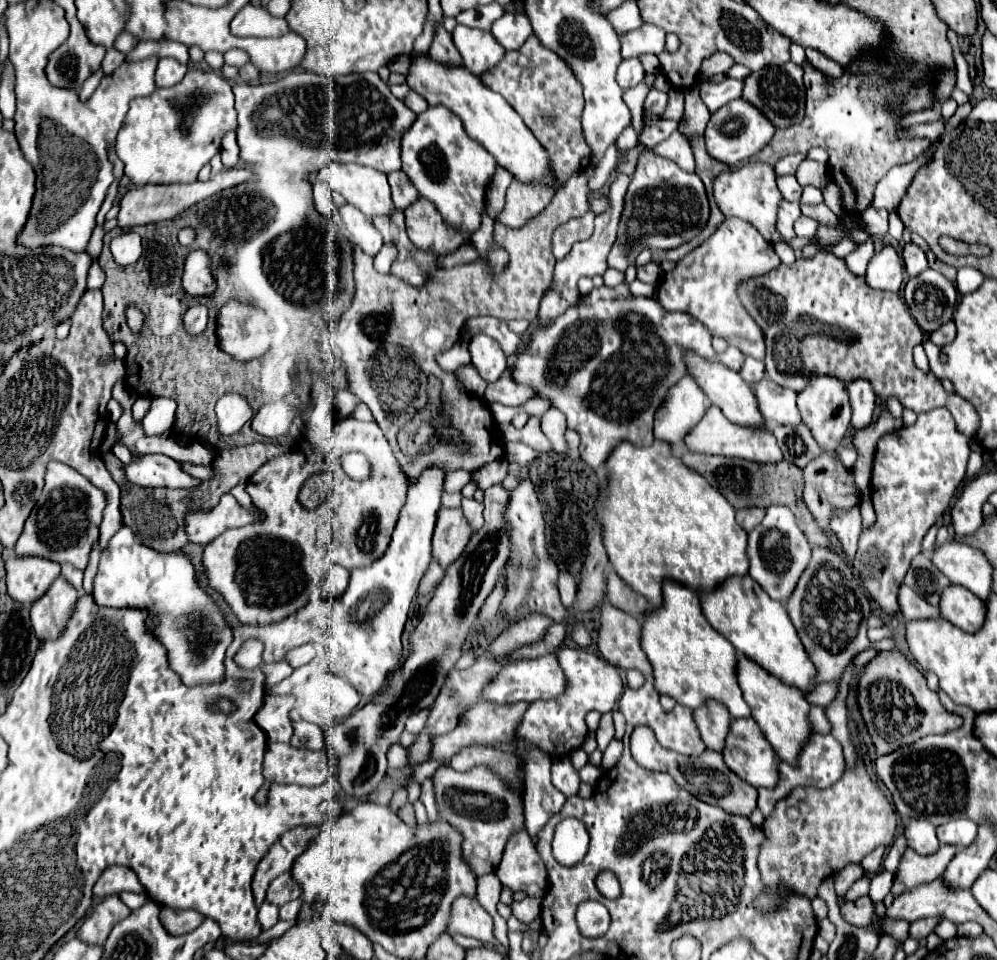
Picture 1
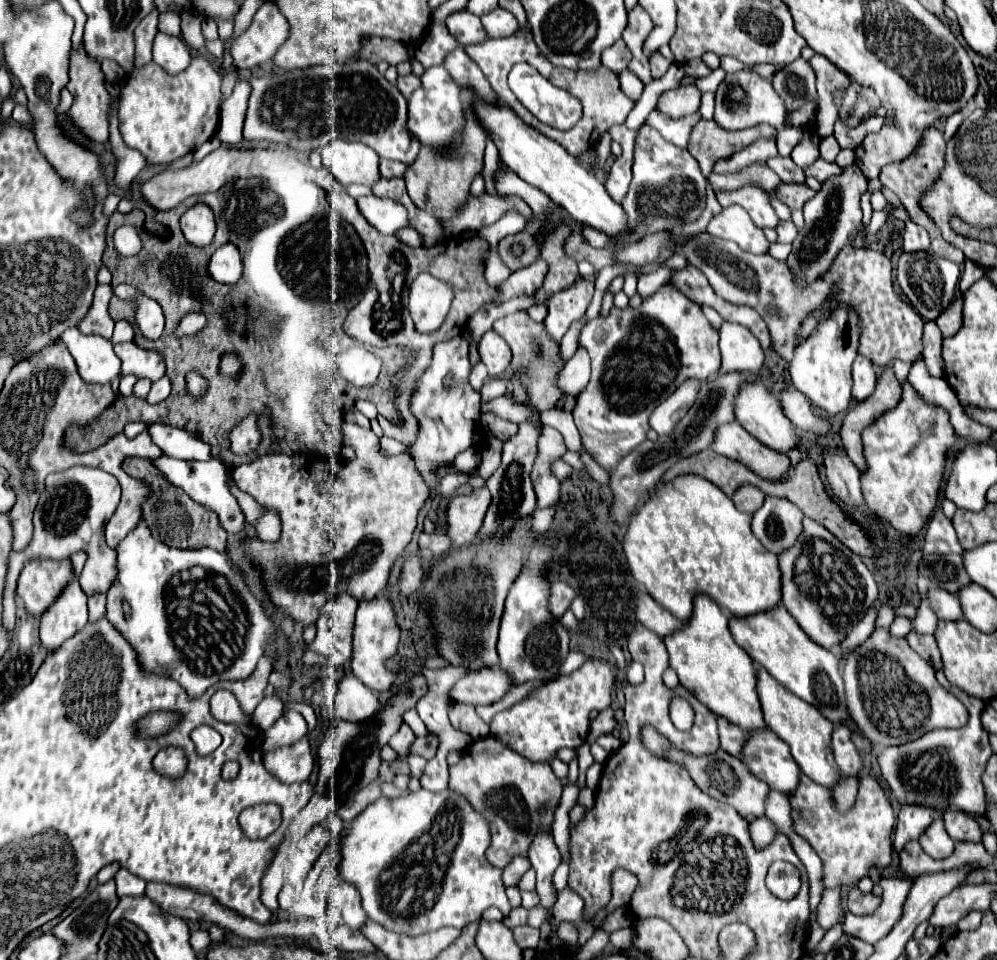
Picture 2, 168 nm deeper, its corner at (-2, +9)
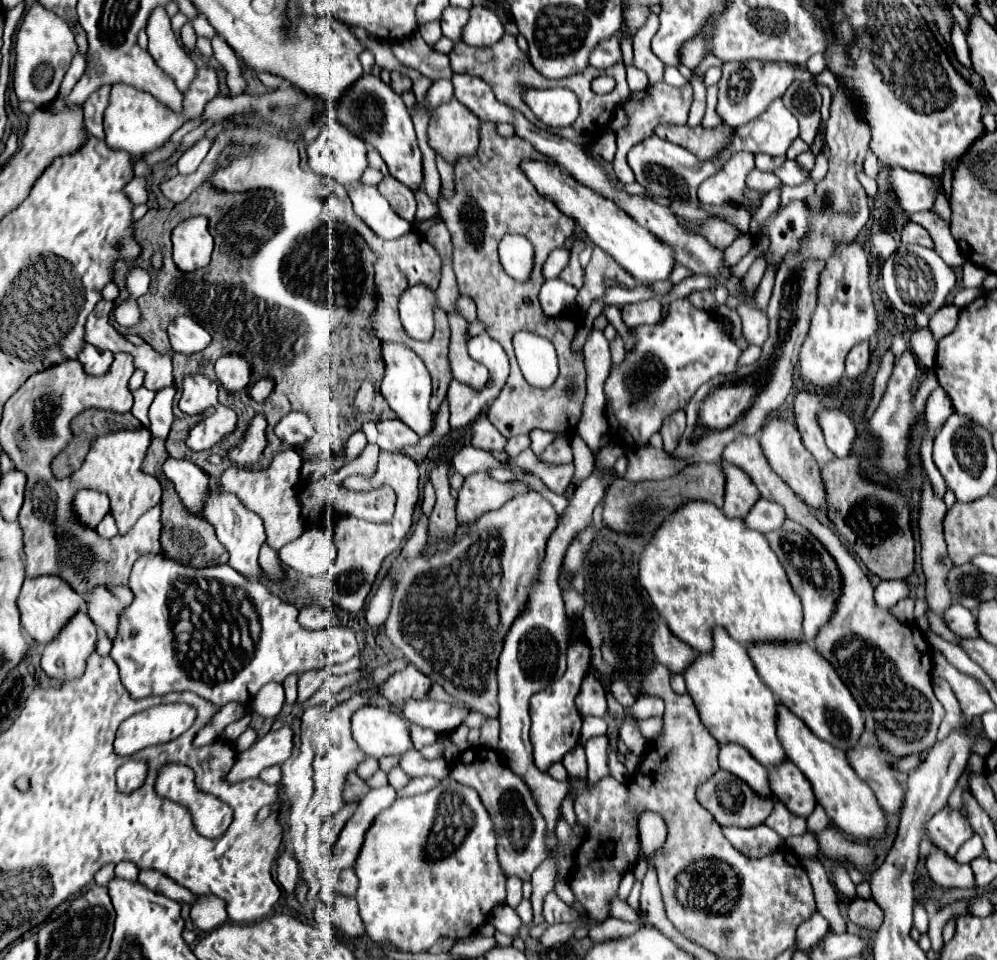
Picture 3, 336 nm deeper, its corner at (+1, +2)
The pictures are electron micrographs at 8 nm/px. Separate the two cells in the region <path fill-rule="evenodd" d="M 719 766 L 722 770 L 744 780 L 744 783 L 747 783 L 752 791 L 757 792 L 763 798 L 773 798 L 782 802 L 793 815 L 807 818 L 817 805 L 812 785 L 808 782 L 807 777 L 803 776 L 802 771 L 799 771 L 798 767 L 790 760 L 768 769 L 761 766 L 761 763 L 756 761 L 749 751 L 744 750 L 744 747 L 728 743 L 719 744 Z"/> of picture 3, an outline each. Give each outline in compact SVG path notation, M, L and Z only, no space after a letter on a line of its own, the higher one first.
M734 743L719 744L719 766L744 780L752 791L763 798L773 798L769 769L761 766L744 747Z
M790 760L769 769L773 799L782 802L793 815L807 818L817 805L812 785Z

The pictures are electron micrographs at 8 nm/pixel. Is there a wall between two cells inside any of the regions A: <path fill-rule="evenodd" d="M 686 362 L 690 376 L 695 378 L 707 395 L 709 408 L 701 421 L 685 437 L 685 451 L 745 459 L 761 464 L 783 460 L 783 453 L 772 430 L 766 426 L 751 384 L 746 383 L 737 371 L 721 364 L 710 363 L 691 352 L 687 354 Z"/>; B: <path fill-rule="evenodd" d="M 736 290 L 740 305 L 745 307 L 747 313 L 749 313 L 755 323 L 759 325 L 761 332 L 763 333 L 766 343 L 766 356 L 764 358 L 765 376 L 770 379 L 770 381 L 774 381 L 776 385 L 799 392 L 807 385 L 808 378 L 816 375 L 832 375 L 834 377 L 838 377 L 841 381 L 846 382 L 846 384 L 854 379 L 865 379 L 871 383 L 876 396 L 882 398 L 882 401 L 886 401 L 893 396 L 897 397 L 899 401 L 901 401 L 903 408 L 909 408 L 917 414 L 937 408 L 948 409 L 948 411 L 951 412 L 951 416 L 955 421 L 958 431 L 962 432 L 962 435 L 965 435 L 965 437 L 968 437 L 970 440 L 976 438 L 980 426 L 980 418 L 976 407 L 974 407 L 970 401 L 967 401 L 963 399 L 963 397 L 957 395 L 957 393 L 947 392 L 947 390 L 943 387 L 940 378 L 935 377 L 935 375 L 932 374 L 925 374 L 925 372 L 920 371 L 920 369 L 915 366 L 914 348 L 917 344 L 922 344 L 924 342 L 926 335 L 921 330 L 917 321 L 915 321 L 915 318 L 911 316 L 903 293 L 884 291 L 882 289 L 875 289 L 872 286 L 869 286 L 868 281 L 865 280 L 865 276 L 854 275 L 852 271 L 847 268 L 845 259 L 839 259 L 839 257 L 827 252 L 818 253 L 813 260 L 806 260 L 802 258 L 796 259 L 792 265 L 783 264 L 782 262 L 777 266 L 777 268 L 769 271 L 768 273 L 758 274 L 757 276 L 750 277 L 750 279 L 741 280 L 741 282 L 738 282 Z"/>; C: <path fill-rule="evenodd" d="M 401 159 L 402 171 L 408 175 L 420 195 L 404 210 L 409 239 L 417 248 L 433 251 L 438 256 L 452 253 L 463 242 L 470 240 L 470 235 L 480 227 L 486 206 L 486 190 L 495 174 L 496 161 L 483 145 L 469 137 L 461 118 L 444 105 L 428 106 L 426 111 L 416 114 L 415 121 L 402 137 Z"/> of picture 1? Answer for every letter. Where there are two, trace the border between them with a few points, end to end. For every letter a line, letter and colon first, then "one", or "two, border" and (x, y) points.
A: two, border (709, 405), (714, 404), (736, 424), (752, 428), (766, 427)
B: one
C: two, border (420, 196), (428, 198), (435, 205), (444, 220), (454, 225), (466, 240)

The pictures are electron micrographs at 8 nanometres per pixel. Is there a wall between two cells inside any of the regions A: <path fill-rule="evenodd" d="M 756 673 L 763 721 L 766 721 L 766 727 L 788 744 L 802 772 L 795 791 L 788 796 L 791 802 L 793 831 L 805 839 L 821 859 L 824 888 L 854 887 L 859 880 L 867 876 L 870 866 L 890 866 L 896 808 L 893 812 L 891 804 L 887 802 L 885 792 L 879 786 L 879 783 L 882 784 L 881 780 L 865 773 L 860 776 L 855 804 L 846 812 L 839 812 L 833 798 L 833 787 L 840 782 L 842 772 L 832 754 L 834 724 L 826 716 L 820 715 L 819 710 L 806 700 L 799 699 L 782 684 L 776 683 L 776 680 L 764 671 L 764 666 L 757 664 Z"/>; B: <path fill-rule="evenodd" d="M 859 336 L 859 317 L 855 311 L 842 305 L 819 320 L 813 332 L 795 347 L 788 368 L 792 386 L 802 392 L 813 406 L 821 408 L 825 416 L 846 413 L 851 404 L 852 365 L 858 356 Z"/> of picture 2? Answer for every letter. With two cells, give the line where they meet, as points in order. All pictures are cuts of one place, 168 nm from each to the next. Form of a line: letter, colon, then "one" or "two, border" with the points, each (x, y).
A: two, border (802, 775), (805, 774), (816, 783), (832, 787)
B: one

